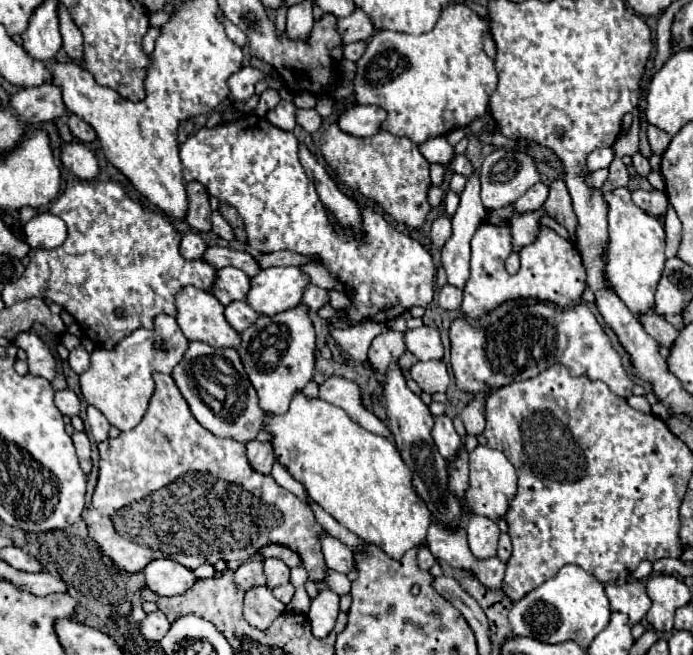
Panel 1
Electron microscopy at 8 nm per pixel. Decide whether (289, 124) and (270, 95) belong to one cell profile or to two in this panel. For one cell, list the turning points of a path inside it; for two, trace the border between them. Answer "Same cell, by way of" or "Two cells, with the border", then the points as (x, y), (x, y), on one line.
Two cells, with the border (264, 116), (267, 115), (267, 112), (273, 110), (282, 100)

